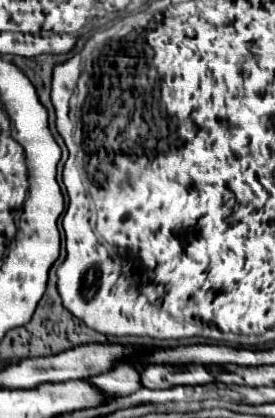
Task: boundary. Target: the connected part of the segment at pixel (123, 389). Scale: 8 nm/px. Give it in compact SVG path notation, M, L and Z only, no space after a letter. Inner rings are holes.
M117 365L115 369L107 371L107 373L101 373L99 377L93 377L89 379L91 383L99 385L99 389L107 391L107 393L113 393L115 395L129 395L129 393L135 393L137 389L141 389L143 385L139 385L139 371L133 367L133 365Z

